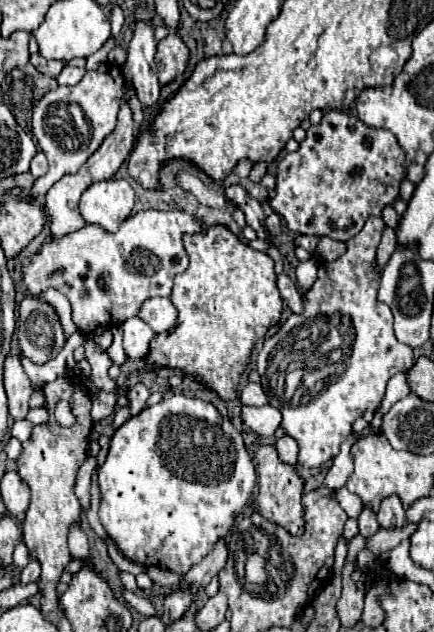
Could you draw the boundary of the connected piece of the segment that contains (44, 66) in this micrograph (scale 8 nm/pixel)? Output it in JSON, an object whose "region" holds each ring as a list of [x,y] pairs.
{"region":[[[30,54],[30,64],[32,64],[38,72],[48,74],[48,76],[52,76],[52,78],[56,78],[56,76],[60,74],[62,66],[64,66],[60,60],[46,60],[46,58],[42,58],[40,54]]]}

